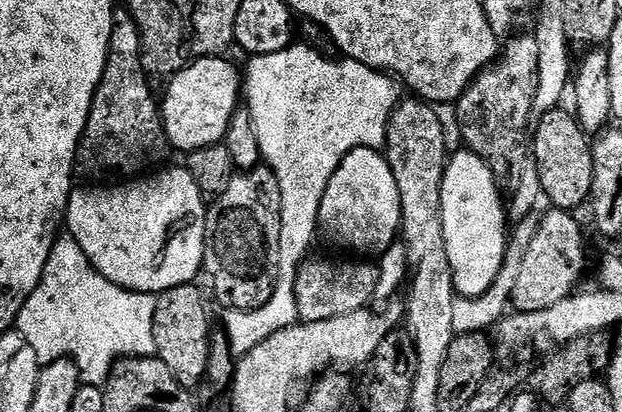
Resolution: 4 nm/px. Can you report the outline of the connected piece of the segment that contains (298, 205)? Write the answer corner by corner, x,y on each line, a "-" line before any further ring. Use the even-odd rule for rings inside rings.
293,45
291,47
287,47
286,49
282,49
282,53
270,53
269,55
254,55
251,56
247,60
248,62
248,75
246,71
246,110
250,113
250,117
252,118
252,124
254,125
254,133
258,133
258,145
260,146
260,154
262,156
263,162
267,164
267,166
272,168
272,172
278,177
278,189
282,189
282,245
278,245
278,273
279,277
276,279
276,295
282,297
282,295
288,295
288,297
293,296
296,291
296,274
299,273
301,265
309,258
310,252
308,250
312,247
312,242
315,241
316,235
318,239
318,228
320,226
320,206
322,205
322,197
326,193
326,185
330,185
330,177
334,177
334,173
338,169
338,165
342,165
342,161
349,153
351,153
355,147
371,147
373,149
380,149
387,144
388,141
388,116
391,115
393,109
395,109
397,103
401,102
402,94
400,95
400,91
402,92
402,87
399,82
393,76
383,72
383,71
375,71
372,67
367,67
366,65
362,65
358,61
354,61
353,59
349,59
347,57
340,58
329,58
327,55
323,55
322,53
315,50
315,48
309,45

